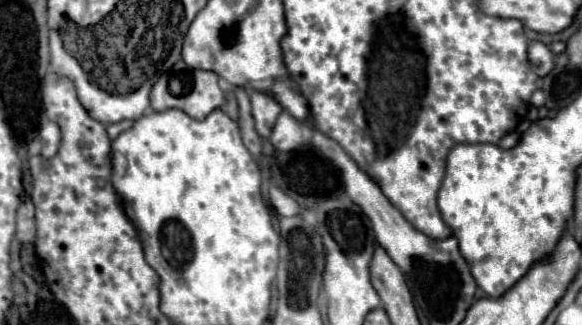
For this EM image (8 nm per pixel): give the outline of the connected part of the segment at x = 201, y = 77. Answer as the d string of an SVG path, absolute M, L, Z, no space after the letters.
M183 60L175 62L175 66L169 72L159 76L155 86L151 88L149 98L151 98L151 108L155 112L163 112L163 110L169 110L169 108L179 108L195 120L203 120L209 112L213 112L215 108L221 108L225 104L223 90L217 84L217 74L211 74L207 70L191 70L189 66L185 66Z

